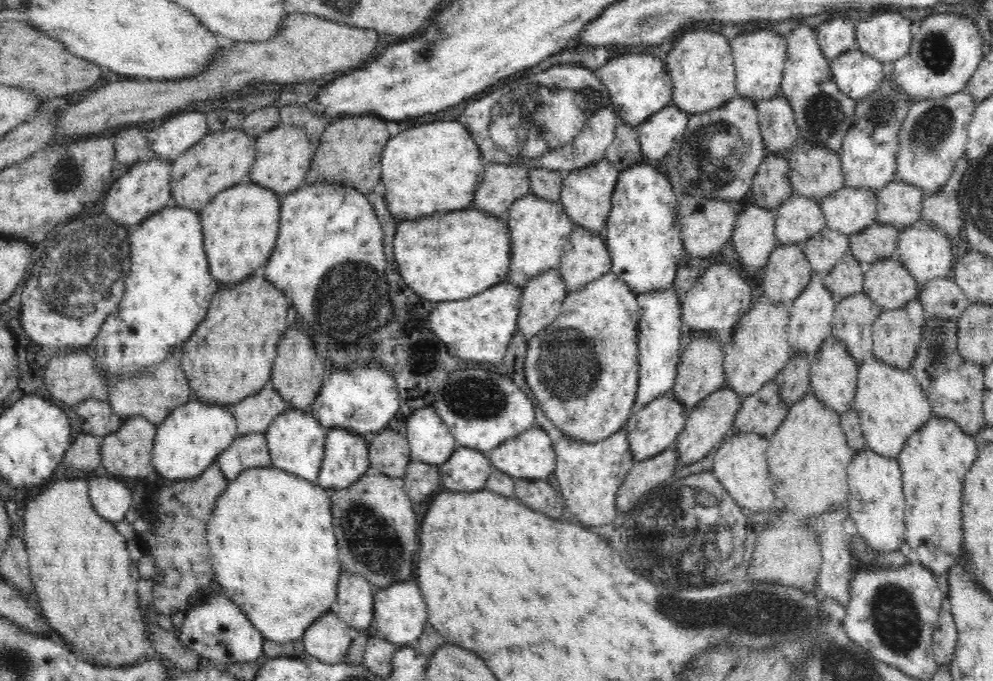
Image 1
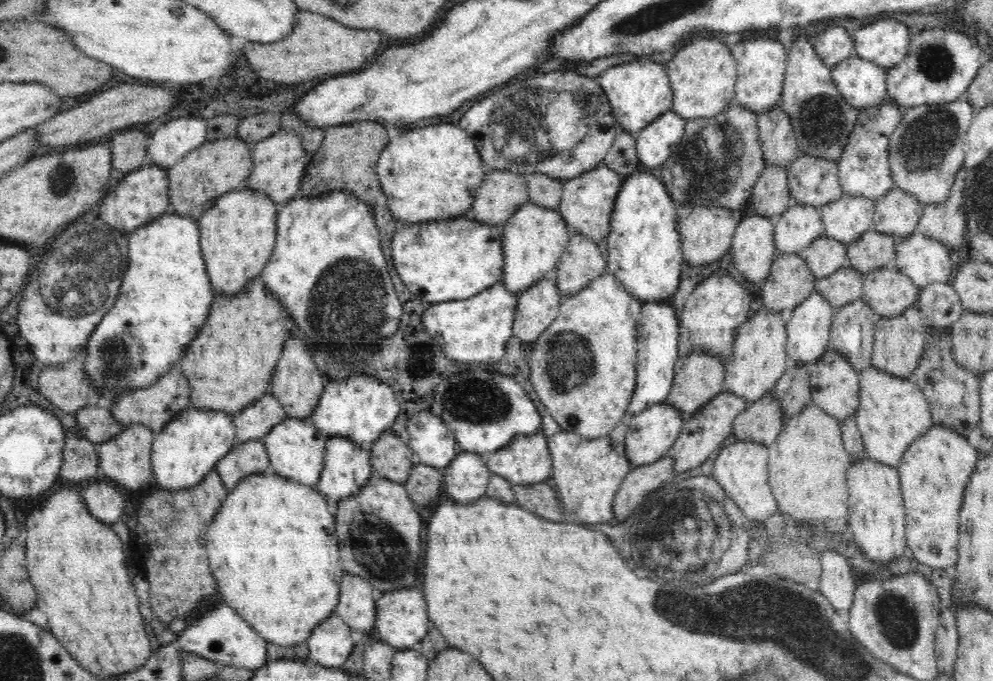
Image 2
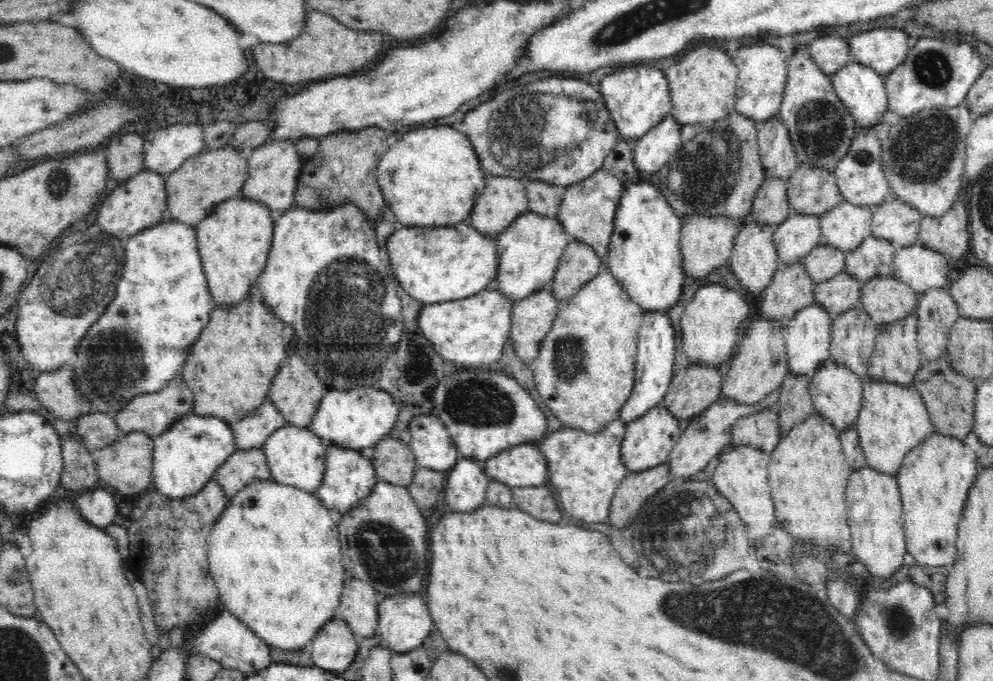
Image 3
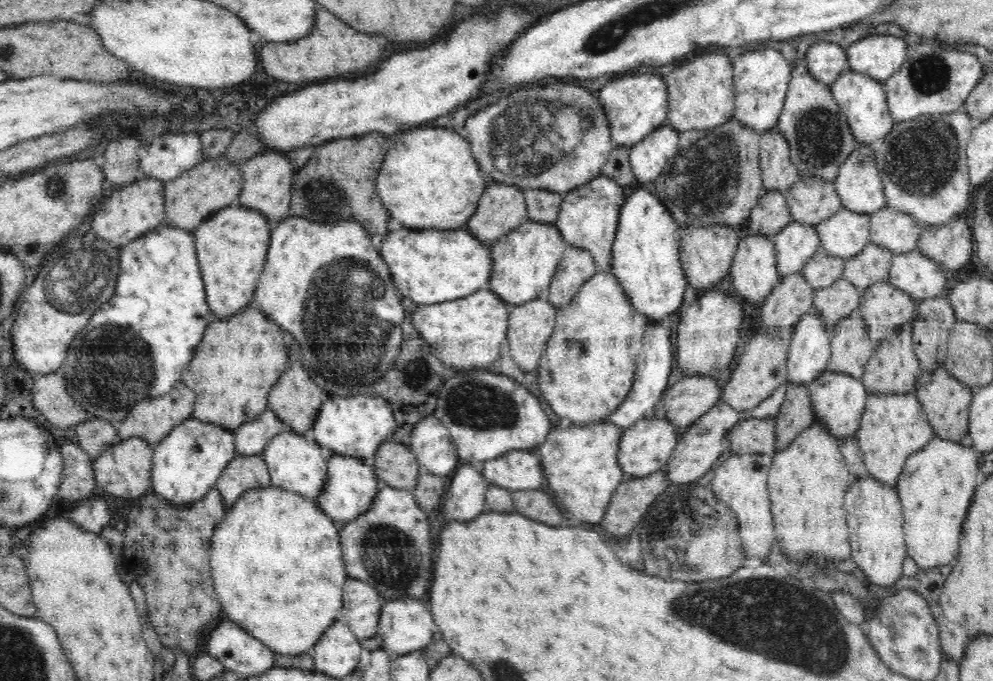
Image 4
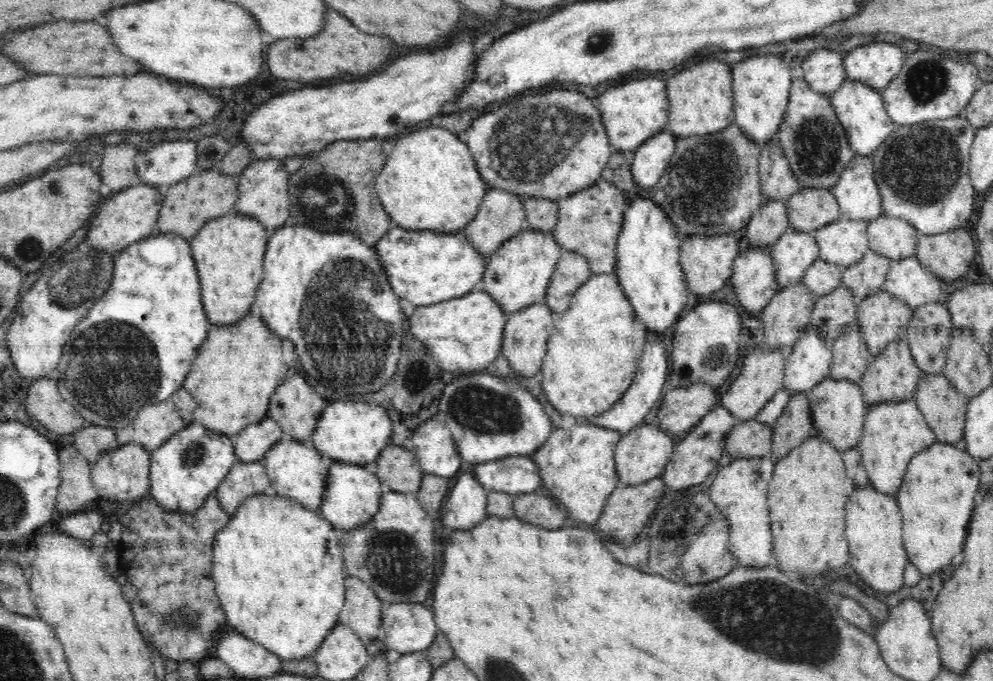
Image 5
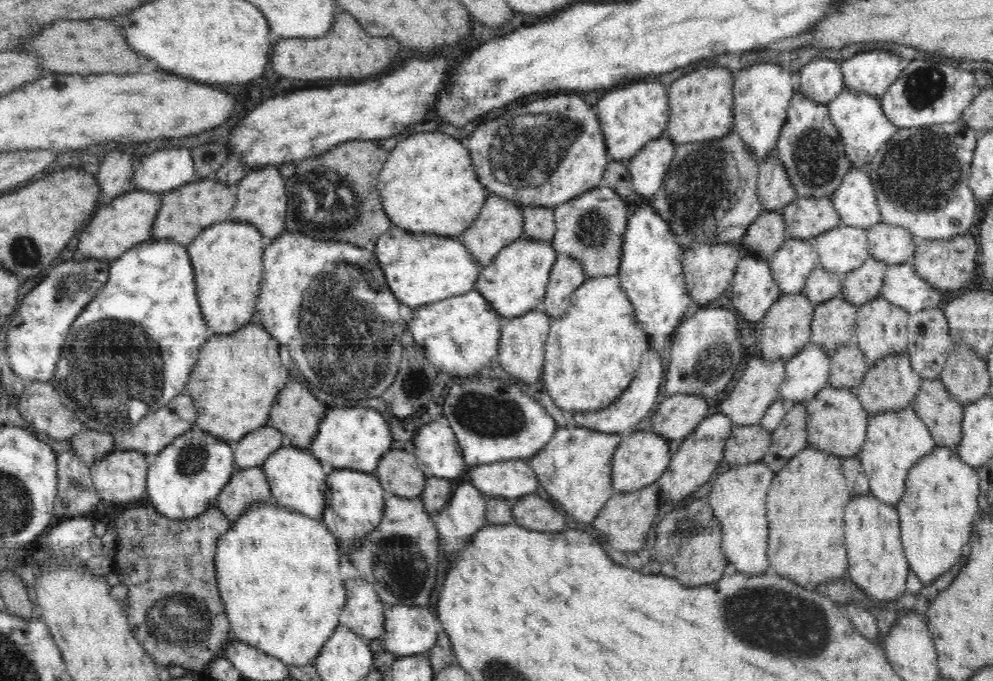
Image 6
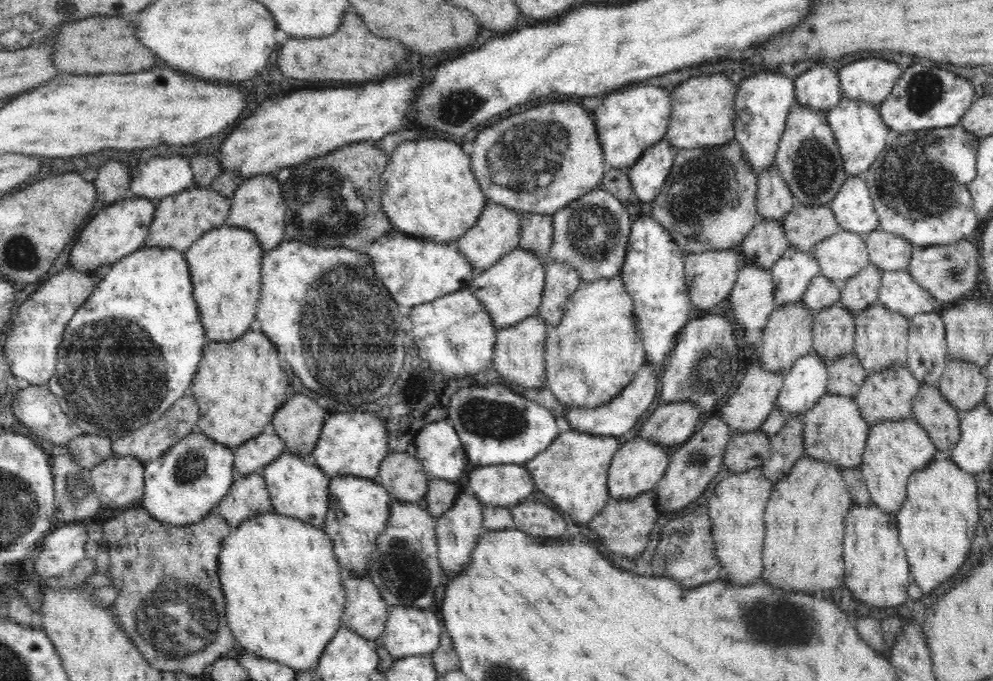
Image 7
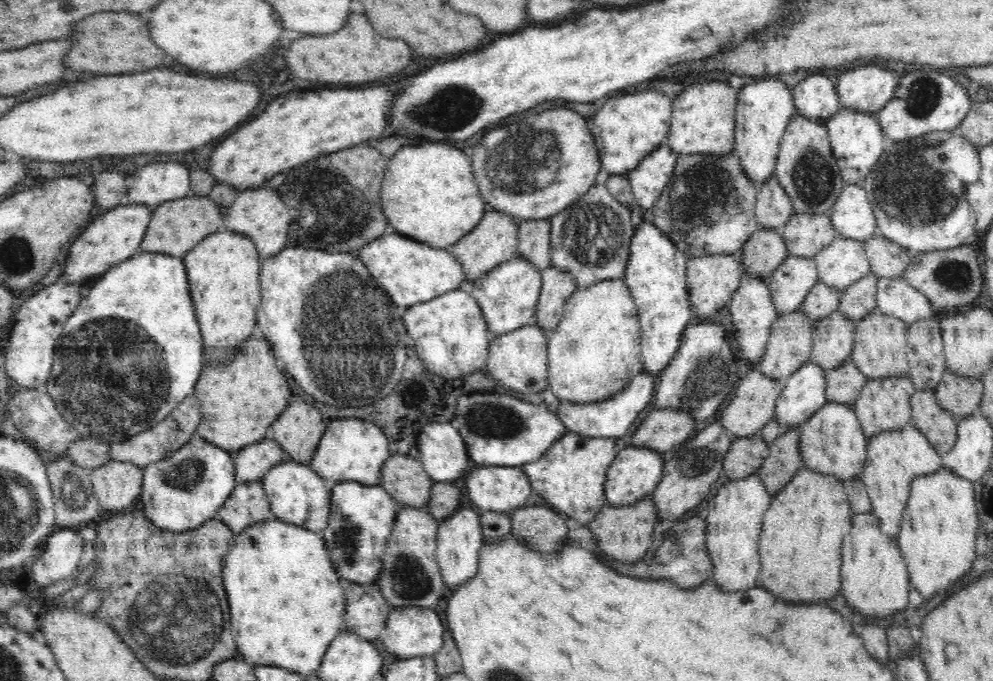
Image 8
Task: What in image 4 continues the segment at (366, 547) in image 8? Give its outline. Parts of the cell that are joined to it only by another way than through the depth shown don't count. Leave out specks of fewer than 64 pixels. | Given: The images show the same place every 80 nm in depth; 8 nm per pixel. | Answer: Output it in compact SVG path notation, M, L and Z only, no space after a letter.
M327 454L327 479L316 503L331 519L348 523L363 515L374 504L381 485L372 461L346 455Z

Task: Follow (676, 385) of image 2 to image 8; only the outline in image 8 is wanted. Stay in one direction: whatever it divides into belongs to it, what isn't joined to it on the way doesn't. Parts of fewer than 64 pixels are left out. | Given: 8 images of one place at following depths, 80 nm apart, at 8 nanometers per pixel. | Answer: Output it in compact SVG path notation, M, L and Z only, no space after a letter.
M654 408L634 432L630 445L667 456L696 431L697 423L686 411Z

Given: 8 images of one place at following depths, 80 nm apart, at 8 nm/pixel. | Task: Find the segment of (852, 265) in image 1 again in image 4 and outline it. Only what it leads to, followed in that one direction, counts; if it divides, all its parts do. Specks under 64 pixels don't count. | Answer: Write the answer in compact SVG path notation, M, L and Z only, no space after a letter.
M843 276L830 286L815 290L812 311L824 321L830 338L834 334L835 324L838 324L840 319L858 311L861 291Z

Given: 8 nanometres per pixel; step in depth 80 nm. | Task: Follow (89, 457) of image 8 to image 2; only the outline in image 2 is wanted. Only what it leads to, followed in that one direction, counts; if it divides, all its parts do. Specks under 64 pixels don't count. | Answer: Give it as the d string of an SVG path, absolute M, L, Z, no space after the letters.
M105 404L85 406L75 412L75 417L80 434L95 445L113 439L125 430Z

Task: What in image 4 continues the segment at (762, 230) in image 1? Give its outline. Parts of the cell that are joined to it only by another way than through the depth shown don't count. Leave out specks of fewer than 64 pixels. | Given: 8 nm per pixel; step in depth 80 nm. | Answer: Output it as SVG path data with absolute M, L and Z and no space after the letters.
M741 233L731 271L733 285L748 302L758 304L779 282L771 237Z

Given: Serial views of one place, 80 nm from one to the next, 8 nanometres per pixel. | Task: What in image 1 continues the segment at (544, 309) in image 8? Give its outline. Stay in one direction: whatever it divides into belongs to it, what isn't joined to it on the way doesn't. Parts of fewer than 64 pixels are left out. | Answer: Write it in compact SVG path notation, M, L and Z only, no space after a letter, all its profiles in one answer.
M578 225L570 234L558 271L568 292L611 272L612 257L601 234Z

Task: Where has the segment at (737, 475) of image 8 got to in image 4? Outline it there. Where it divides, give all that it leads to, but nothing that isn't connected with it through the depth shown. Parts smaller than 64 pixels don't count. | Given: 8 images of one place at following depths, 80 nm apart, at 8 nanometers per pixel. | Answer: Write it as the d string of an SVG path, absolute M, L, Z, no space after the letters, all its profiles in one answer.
M752 418L741 421L728 432L732 454L773 454L776 449L775 418Z

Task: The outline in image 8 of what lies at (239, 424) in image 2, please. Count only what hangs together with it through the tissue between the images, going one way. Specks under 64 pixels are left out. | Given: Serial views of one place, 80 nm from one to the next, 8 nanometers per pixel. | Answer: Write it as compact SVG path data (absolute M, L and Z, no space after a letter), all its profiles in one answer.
M266 438L242 447L233 455L237 483L261 481L273 466L286 460L282 447L274 439Z

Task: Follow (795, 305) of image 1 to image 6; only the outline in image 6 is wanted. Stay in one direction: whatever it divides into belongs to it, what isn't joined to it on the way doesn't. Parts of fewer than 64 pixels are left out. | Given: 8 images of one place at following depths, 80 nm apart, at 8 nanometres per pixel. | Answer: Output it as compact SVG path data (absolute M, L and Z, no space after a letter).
M810 340L805 348L785 362L785 379L780 388L780 399L793 405L814 398L829 385L831 358Z

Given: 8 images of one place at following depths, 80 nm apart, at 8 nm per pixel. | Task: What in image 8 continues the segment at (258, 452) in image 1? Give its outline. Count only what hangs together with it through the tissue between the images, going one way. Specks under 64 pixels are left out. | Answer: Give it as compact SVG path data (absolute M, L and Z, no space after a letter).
M261 481L237 483L233 491L214 518L230 527L234 534L254 523L275 519Z

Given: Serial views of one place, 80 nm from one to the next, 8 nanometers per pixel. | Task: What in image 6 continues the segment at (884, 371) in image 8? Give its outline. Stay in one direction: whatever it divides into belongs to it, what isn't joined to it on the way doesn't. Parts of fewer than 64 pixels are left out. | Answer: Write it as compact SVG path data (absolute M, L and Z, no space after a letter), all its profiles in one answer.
M878 296L857 307L854 341L862 349L869 366L878 364L892 353L906 353L908 344L907 320L909 312Z

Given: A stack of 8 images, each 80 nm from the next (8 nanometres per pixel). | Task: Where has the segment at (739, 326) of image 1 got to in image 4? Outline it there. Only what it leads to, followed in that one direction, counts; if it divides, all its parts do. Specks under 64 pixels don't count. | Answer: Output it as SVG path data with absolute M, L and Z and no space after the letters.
M762 324L754 337L745 345L736 368L732 370L730 379L721 390L721 402L738 411L751 411L756 408L762 401L768 399L774 390L789 380L787 372L789 340L778 337L772 338L763 328Z

